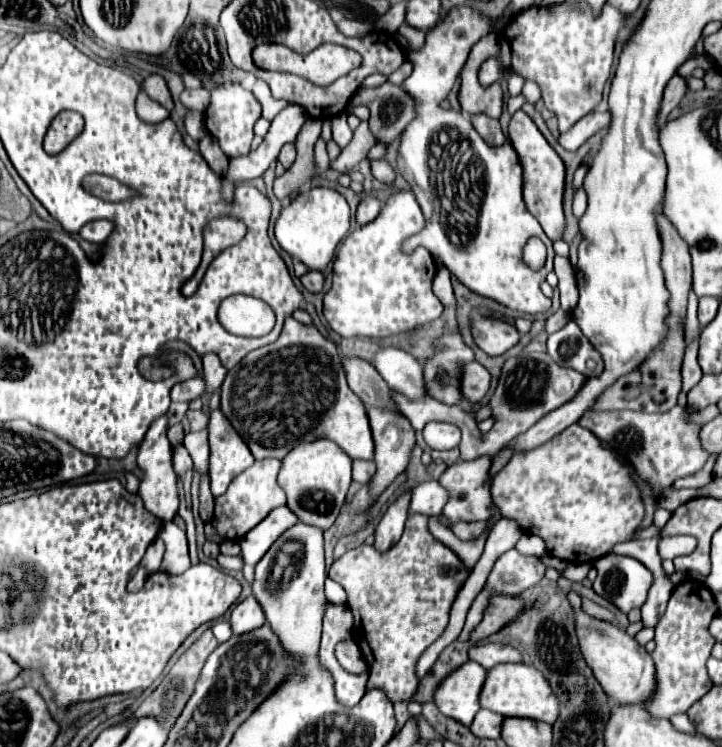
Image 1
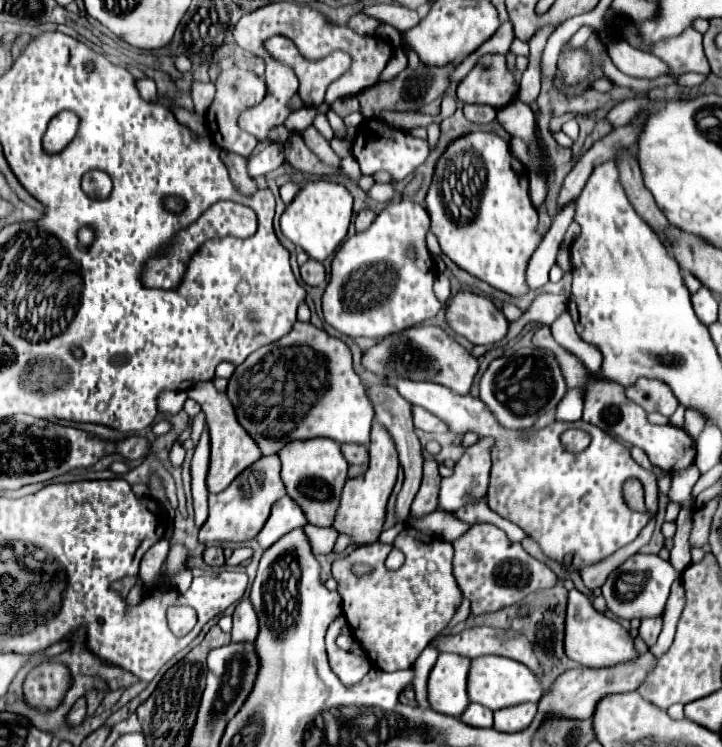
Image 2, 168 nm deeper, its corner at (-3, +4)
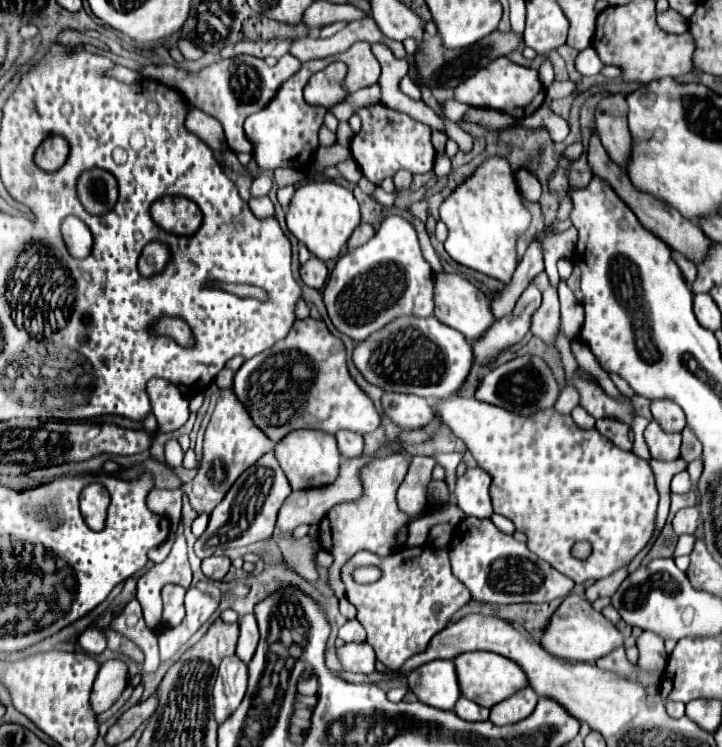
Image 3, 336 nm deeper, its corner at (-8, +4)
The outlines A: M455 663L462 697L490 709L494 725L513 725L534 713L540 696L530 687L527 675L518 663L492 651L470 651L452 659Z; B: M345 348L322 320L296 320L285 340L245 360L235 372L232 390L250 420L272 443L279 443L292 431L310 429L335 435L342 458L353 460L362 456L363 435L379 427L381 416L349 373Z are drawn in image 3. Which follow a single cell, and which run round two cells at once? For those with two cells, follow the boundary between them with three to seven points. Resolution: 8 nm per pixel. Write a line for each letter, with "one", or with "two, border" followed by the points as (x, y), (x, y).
A: two, border (529, 687), (522, 688), (490, 709)
B: two, border (335, 435), (340, 430), (346, 429), (358, 432), (362, 436)

